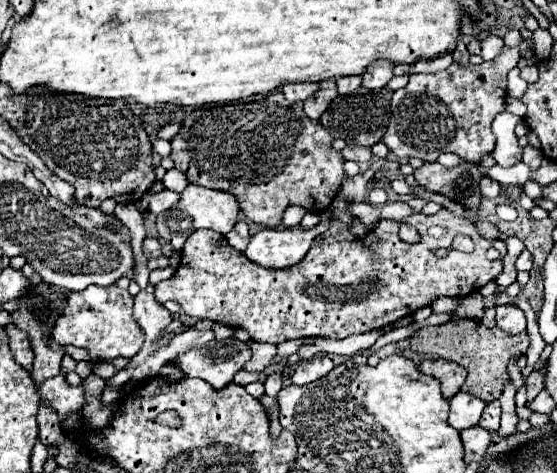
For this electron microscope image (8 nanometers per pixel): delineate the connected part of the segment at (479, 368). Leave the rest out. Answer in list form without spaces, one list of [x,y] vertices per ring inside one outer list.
[[[463,319],[461,323],[445,323],[445,325],[435,325],[435,327],[421,327],[411,337],[413,351],[439,355],[443,359],[449,359],[449,361],[465,367],[467,381],[461,387],[461,391],[471,393],[487,403],[501,397],[505,385],[509,383],[509,373],[507,373],[509,359],[514,355],[525,355],[528,346],[529,336],[526,331],[517,337],[509,337],[507,333],[503,333],[497,327],[493,327],[493,329],[483,327],[481,321],[475,321],[475,319]]]

